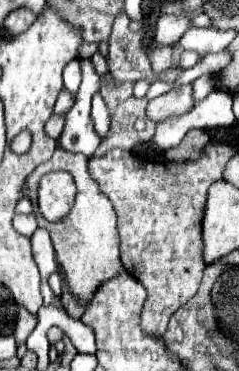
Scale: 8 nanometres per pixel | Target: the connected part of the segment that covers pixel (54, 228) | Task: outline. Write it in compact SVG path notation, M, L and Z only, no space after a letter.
M56 148L54 156L40 164L28 178L26 178L26 188L28 188L28 198L32 204L36 204L36 188L38 188L38 180L42 178L42 174L52 172L52 170L66 170L74 176L74 182L78 186L78 196L76 196L76 204L72 208L72 212L68 214L66 220L62 222L48 222L42 220L38 208L34 208L34 216L38 220L38 226L46 228L50 232L52 244L54 244L54 252L56 252L56 262L62 268L64 276L66 276L66 284L70 288L70 292L78 298L78 300L92 300L92 296L96 294L96 290L110 278L126 272L122 262L120 262L120 252L118 252L118 230L116 230L116 212L110 204L110 200L98 190L98 184L92 180L92 176L88 174L88 158L82 154L74 154L74 152L66 152L62 148Z

